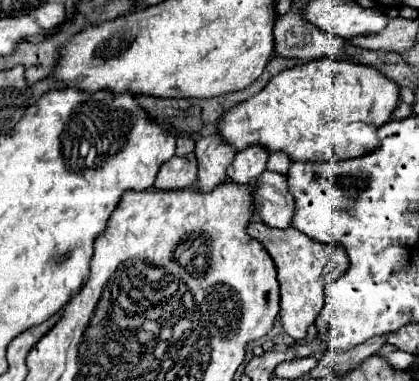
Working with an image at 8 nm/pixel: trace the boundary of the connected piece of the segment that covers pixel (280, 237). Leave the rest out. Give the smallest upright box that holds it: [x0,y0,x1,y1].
[248,221,350,341]

